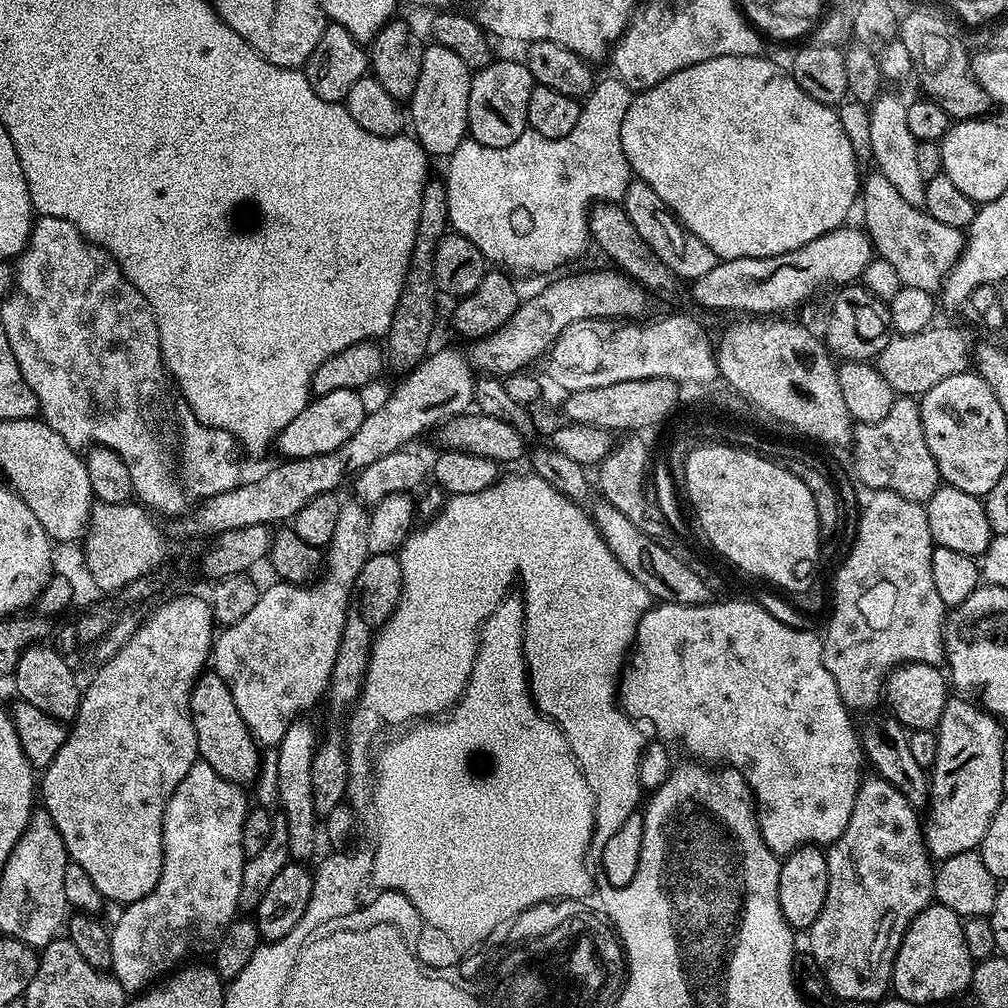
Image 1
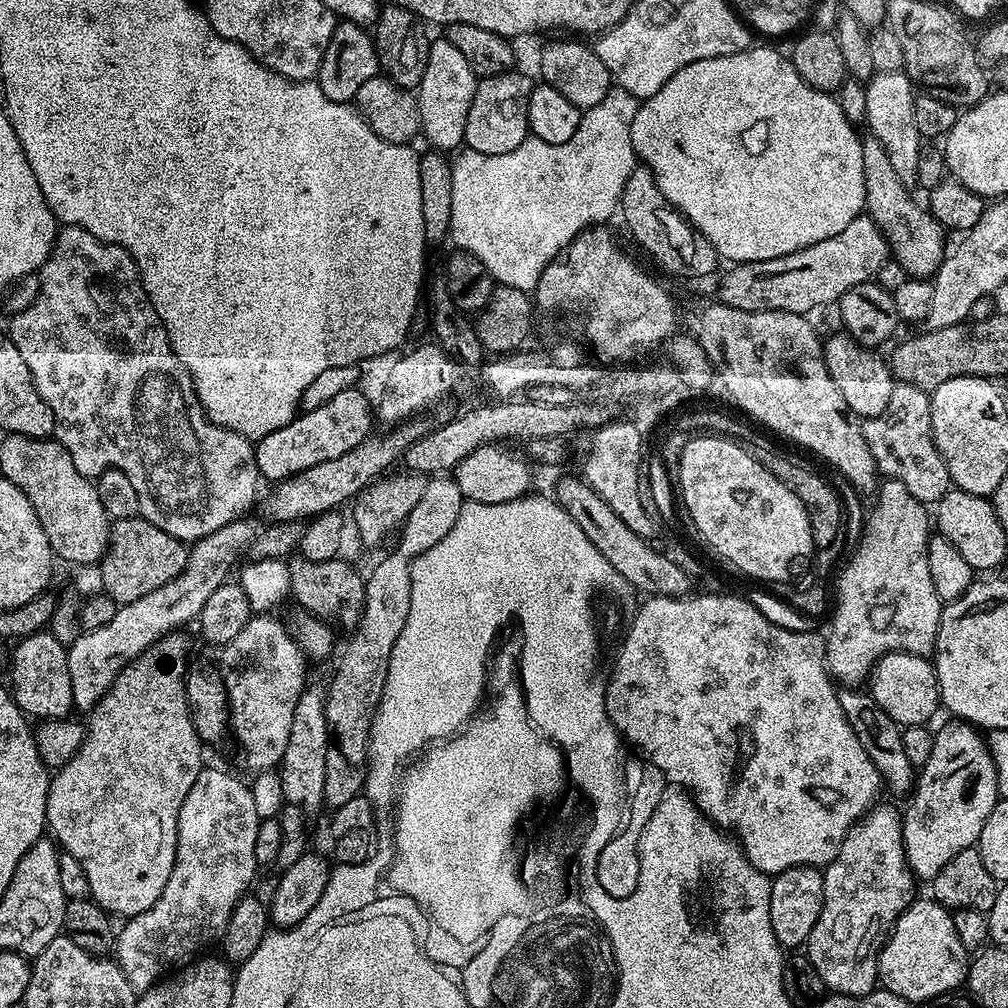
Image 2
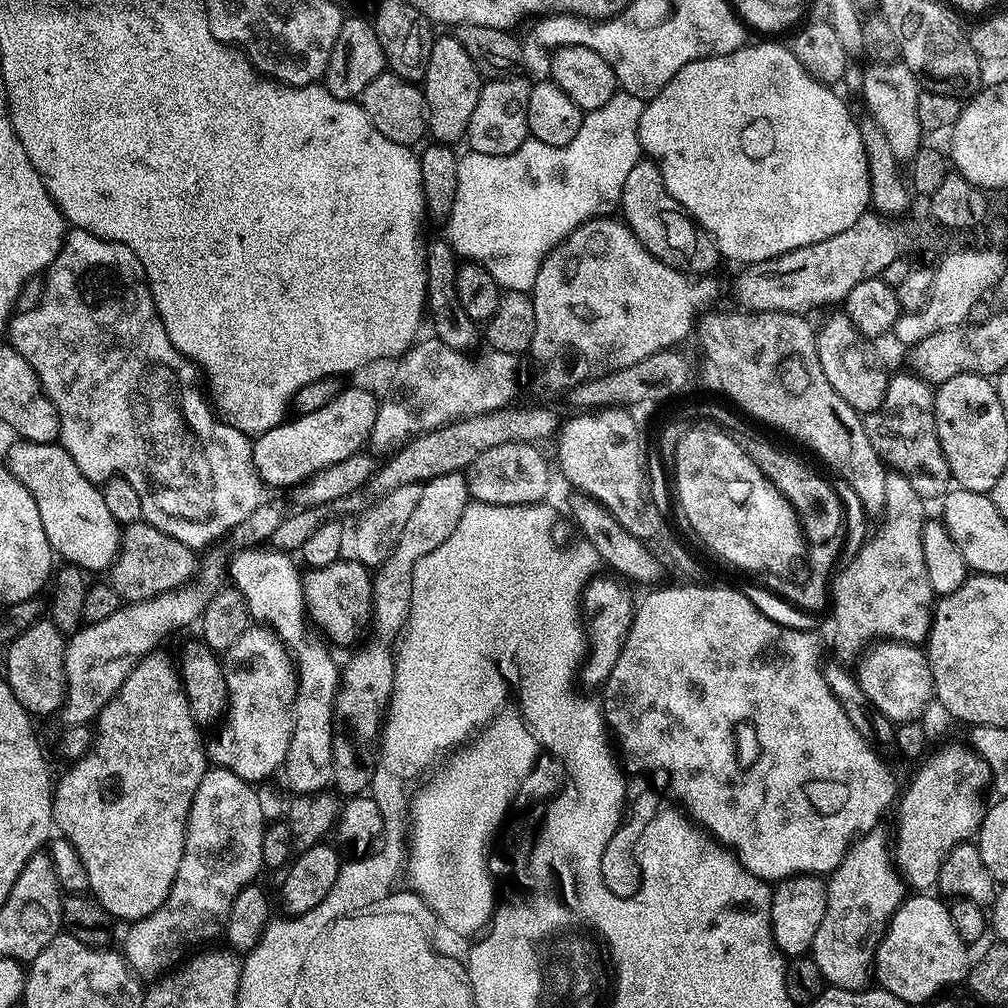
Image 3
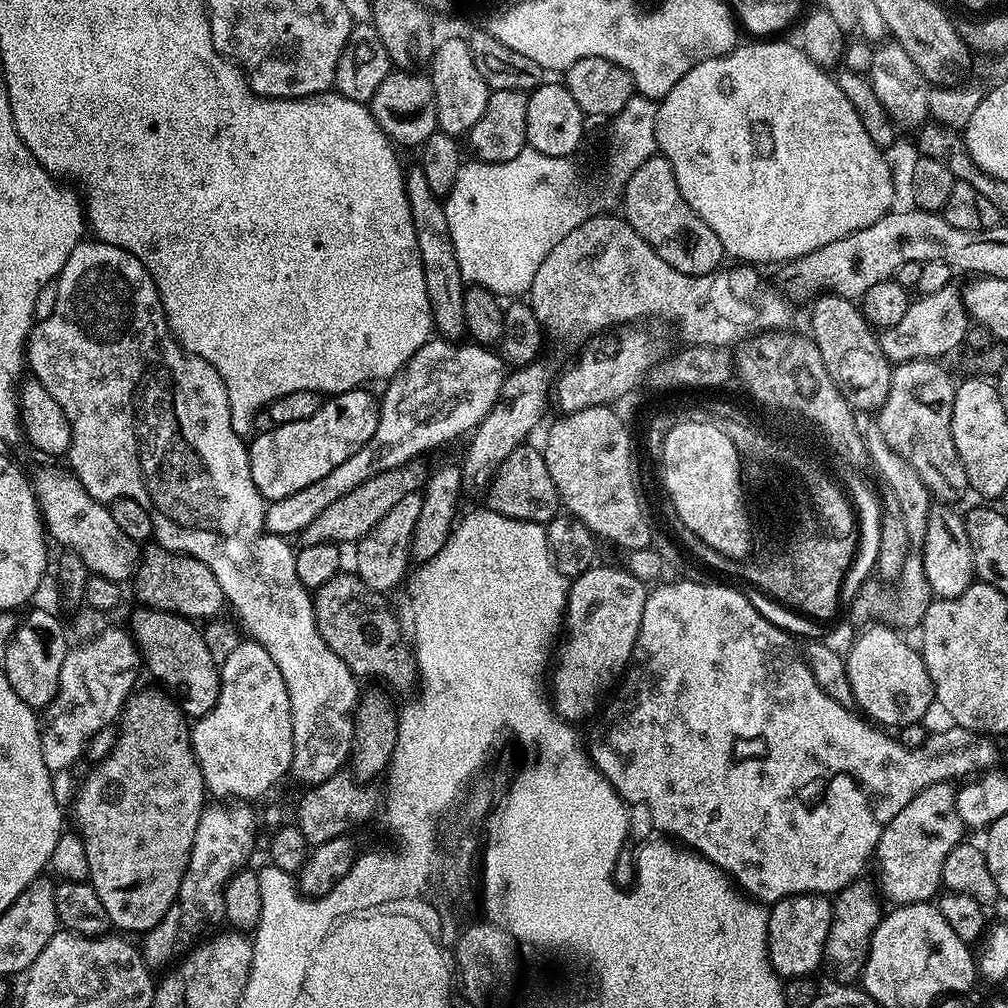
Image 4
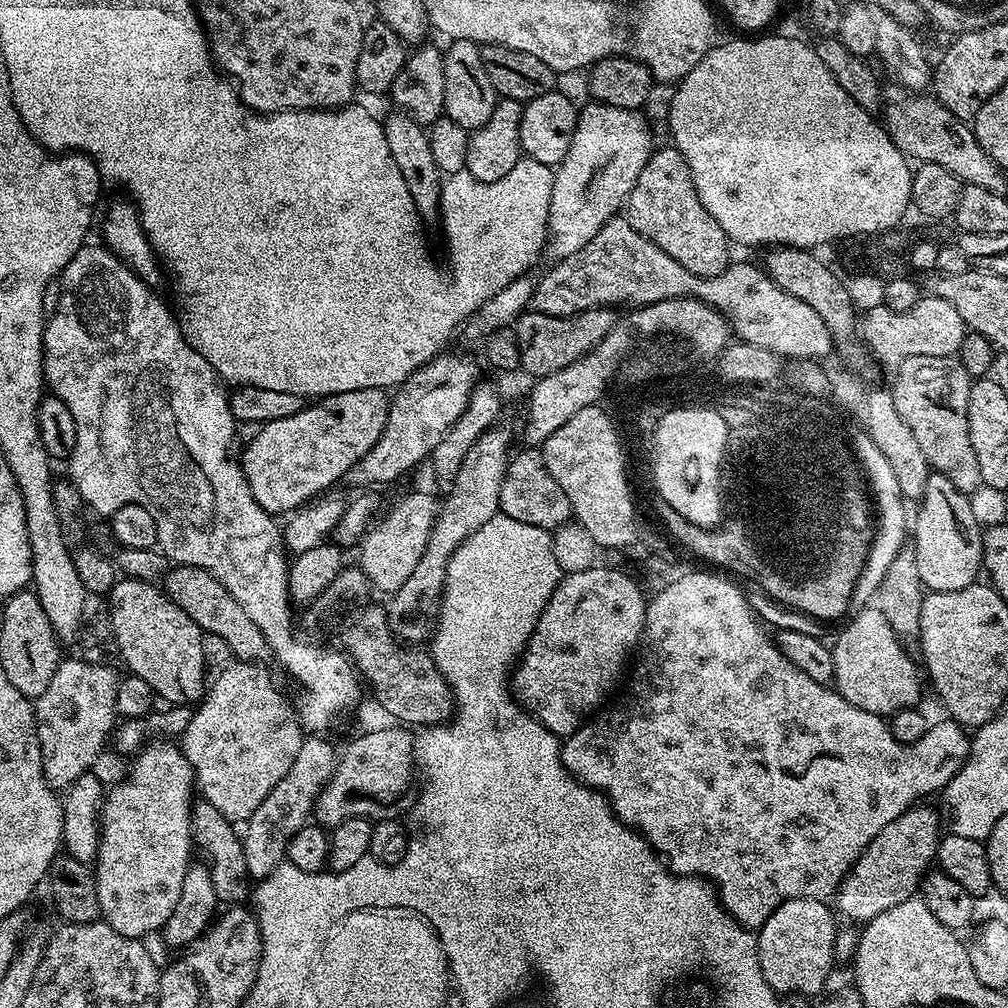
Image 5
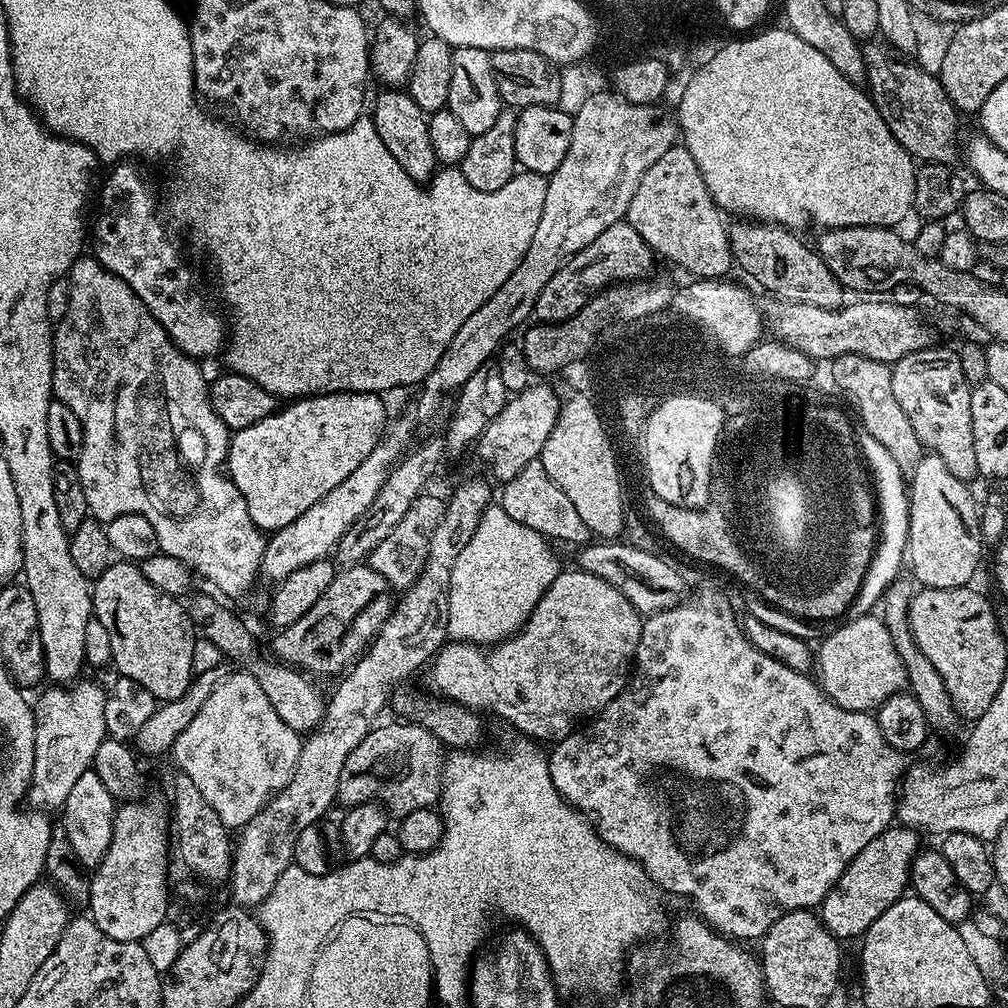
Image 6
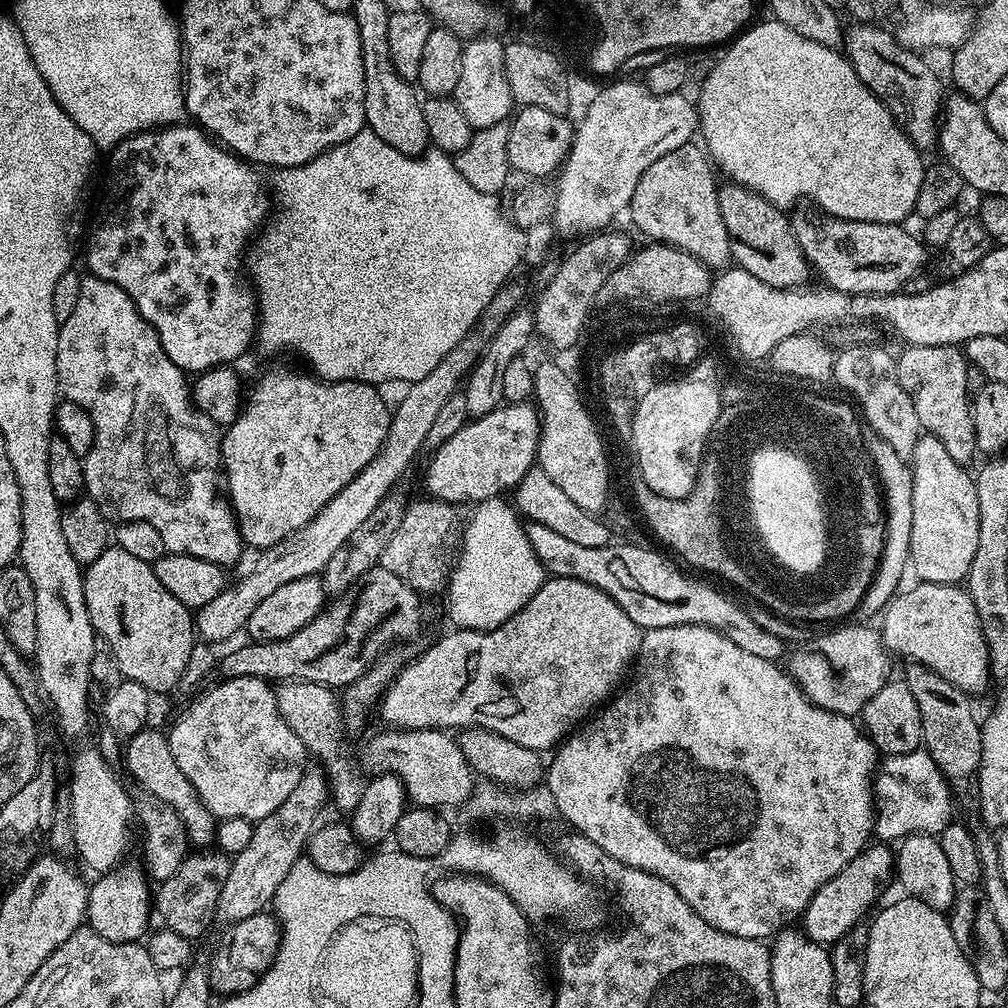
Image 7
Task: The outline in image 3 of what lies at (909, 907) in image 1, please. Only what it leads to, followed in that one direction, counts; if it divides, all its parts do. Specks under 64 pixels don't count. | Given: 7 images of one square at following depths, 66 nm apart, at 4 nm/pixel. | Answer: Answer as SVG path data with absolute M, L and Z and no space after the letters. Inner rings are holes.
M868 834L849 848L840 865L827 877L828 897L822 926L812 936L810 955L831 987L861 991L870 984L874 945L906 896L905 885L894 869L890 844Z

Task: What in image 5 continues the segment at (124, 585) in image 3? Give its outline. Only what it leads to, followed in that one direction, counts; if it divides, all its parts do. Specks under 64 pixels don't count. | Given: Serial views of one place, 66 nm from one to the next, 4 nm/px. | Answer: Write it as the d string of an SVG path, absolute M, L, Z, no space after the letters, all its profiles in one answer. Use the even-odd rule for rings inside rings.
M176 566L163 577L162 588L175 604L182 606L182 610L186 610L186 614L190 614L190 618L194 618L194 622L201 632L218 635L219 638L222 638L236 660L264 662L264 659L269 659L268 643L262 630L258 630L258 626L254 626L254 622L250 622L246 610L242 610L242 606L238 606L238 602L234 602L234 598L226 590L226 586L222 586L222 582L218 582L218 578L214 578L214 574L201 568Z

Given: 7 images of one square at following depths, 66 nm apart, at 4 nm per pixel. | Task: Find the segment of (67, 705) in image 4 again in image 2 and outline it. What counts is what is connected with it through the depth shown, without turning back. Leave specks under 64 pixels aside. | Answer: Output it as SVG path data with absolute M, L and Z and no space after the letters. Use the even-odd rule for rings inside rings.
M248 516L226 523L189 547L187 564L176 578L135 602L119 605L106 626L81 634L68 648L73 705L78 710L91 711L126 665L164 635L181 629L182 624L191 619L197 619L208 597L227 581L230 566L239 552L243 553L253 540L252 532L248 532Z

